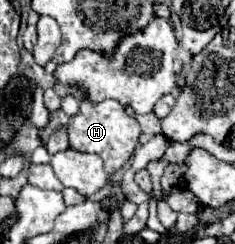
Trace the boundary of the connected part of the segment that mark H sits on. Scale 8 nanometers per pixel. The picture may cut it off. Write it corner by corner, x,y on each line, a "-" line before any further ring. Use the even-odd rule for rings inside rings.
82,99
80,111
74,117
70,117
68,129
70,129
70,137
72,137
72,149
100,155
108,175
112,175
114,171
124,167
124,163
134,153
134,147
140,137
138,121
130,113
126,113
126,109
114,99
106,99
100,103
92,103
90,99

